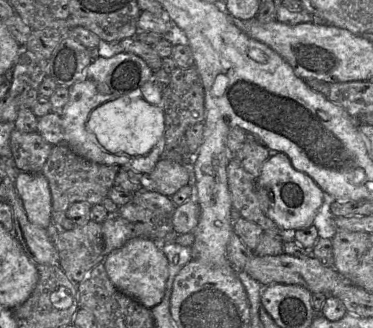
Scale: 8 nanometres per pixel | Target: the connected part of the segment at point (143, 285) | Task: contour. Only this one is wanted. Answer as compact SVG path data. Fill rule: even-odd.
M146 237L132 238L106 255L103 264L108 278L122 293L150 309L162 301L169 274L168 260L154 240Z

